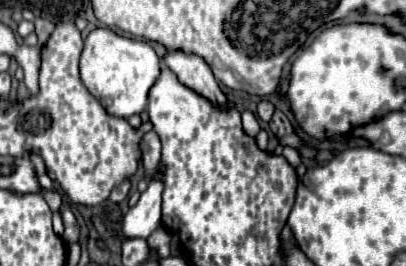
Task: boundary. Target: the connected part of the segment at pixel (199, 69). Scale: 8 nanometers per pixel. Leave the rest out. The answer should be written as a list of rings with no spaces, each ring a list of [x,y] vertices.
[[[168,52],[164,56],[166,66],[178,76],[178,80],[194,90],[198,96],[206,98],[210,104],[218,104],[222,108],[228,108],[228,98],[220,90],[212,70],[206,66],[206,62],[198,56],[190,56],[184,52]]]

